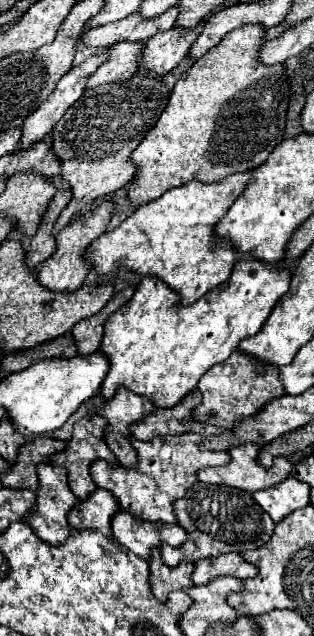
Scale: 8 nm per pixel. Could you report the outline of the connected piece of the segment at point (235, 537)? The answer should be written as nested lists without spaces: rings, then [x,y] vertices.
[[[196,482],[196,486],[192,486],[182,500],[176,500],[174,512],[178,524],[188,532],[190,538],[182,544],[182,548],[162,546],[162,560],[172,568],[182,562],[216,558],[228,552],[242,554],[246,550],[256,550],[272,538],[276,526],[272,518],[256,504],[252,494],[230,486],[214,486],[204,482]]]

